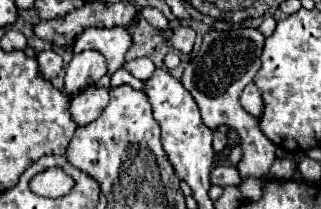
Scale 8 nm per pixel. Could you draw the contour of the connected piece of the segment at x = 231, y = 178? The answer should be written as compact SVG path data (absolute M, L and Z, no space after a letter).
M215 166L213 172L211 172L211 184L217 184L217 186L237 186L241 184L241 178L239 178L239 172L235 166Z

